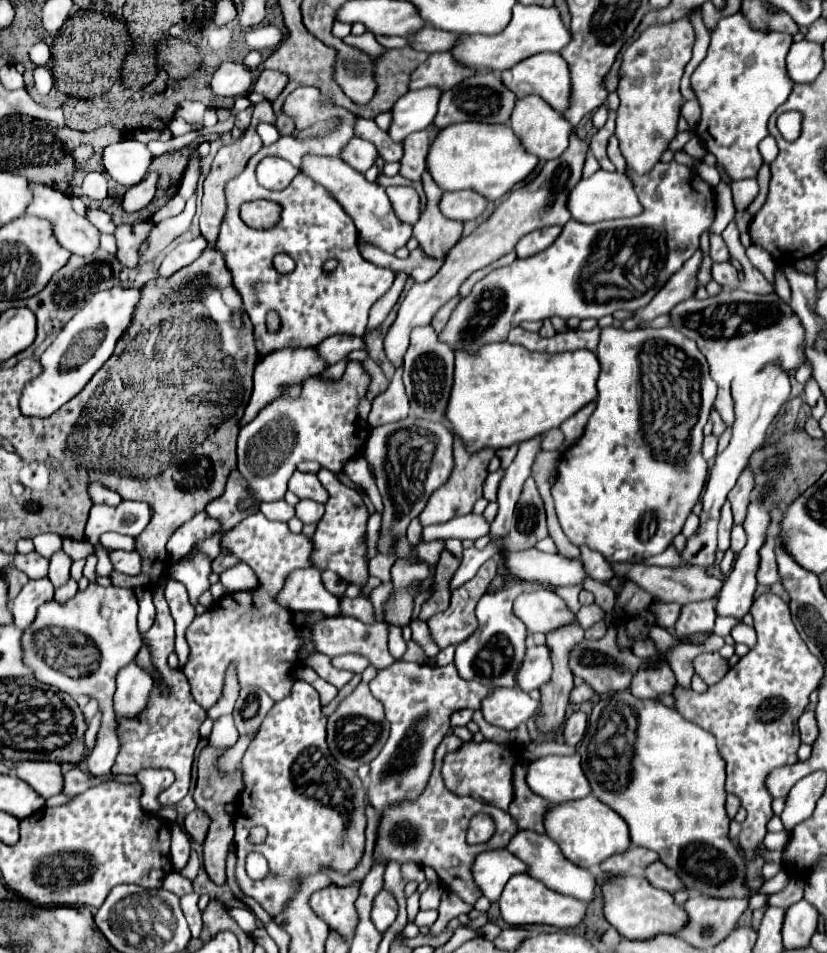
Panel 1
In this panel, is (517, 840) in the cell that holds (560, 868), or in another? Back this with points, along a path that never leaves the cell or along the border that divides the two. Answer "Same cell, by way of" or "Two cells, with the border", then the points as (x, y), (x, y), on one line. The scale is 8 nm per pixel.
Same cell, by way of (551, 862)

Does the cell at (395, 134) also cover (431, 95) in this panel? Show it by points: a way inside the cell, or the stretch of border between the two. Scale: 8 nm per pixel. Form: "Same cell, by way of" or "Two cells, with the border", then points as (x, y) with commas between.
Same cell, by way of (402, 133)

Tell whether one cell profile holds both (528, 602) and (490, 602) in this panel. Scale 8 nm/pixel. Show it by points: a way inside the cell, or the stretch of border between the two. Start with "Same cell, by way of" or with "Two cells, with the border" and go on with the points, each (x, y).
Two cells, with the border (529, 634), (527, 628), (525, 627), (525, 624), (513, 613), (513, 601), (520, 594), (522, 594), (522, 592), (531, 592), (532, 590), (545, 589)

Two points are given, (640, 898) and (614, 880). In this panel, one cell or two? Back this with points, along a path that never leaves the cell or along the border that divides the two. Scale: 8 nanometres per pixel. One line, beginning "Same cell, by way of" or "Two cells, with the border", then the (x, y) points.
Same cell, by way of (628, 886)

